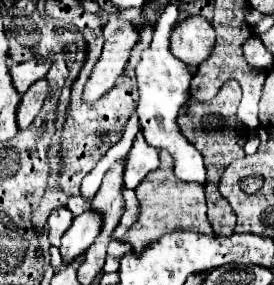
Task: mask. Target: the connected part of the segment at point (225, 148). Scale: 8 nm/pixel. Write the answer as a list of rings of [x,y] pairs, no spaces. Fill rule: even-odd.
[[[228,81],[220,93],[208,101],[208,103],[194,103],[188,101],[178,117],[178,125],[182,129],[182,135],[200,151],[200,153],[216,153],[220,157],[226,157],[226,165],[244,155],[244,143],[248,139],[248,129],[244,127],[244,123],[238,121],[236,117],[236,109],[240,103],[242,91],[240,85],[236,81]]]

